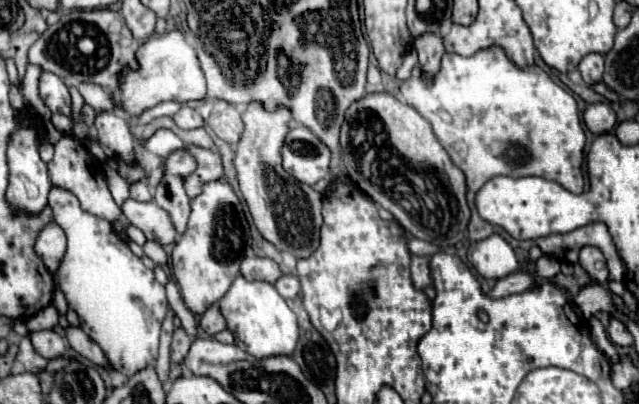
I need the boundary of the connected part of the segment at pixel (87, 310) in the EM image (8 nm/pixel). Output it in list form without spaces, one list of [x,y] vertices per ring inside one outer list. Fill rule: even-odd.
[[[52,187],[48,203],[54,221],[64,225],[64,233],[68,235],[68,251],[54,275],[58,287],[64,291],[68,307],[78,313],[80,327],[102,347],[112,369],[132,377],[158,357],[160,327],[168,313],[164,287],[116,235],[112,223],[84,213],[72,193]]]

